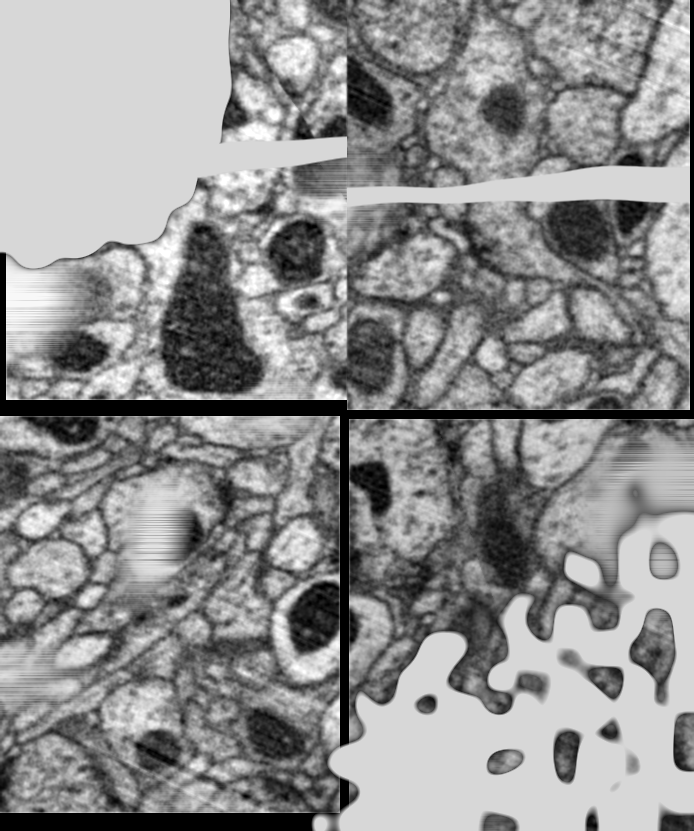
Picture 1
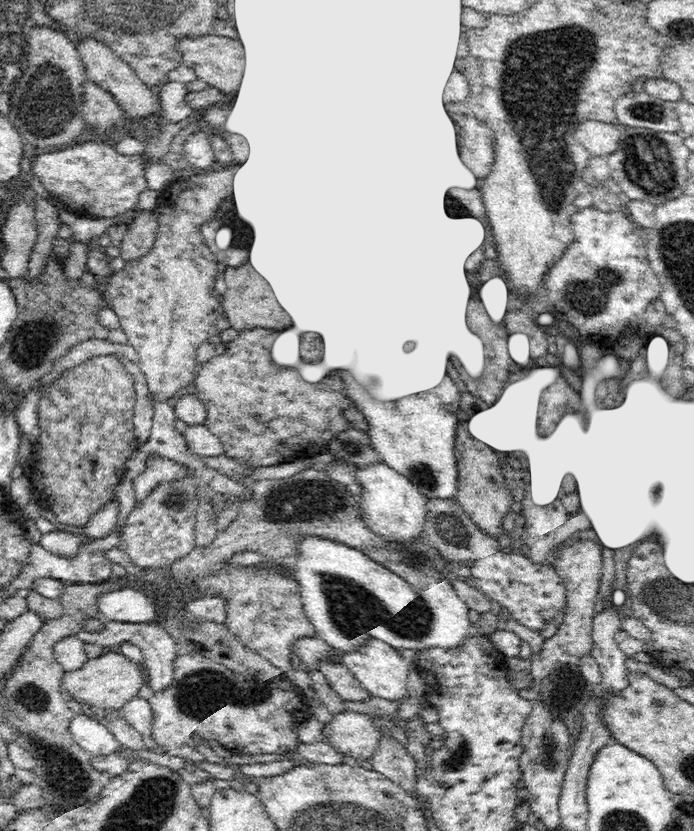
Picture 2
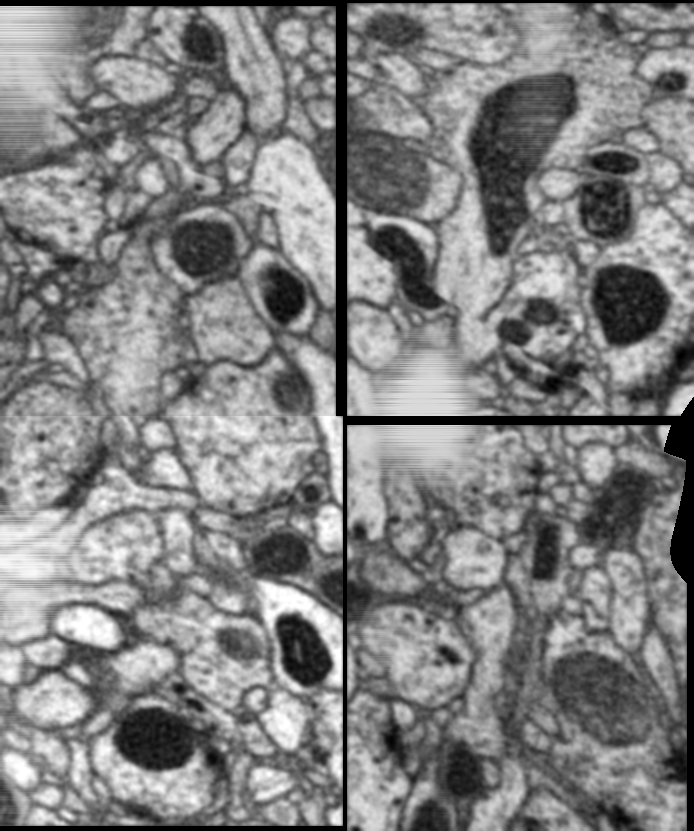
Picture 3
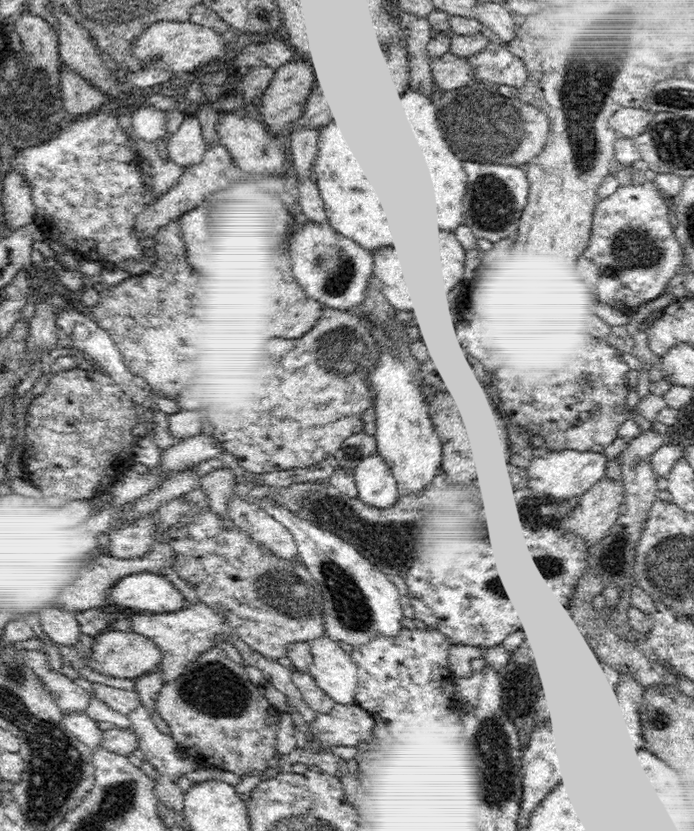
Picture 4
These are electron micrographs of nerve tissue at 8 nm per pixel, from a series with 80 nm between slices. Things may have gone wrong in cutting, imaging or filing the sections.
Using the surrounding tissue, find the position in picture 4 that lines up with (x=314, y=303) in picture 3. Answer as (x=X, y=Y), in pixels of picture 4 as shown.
(x=359, y=261)

